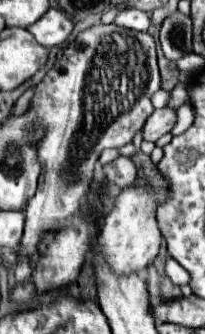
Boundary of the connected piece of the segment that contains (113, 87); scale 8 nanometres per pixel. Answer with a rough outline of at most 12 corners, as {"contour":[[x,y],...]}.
{"contour":[[94,25],[30,109],[44,169],[18,261],[32,263],[132,143],[160,89],[150,33]]}

